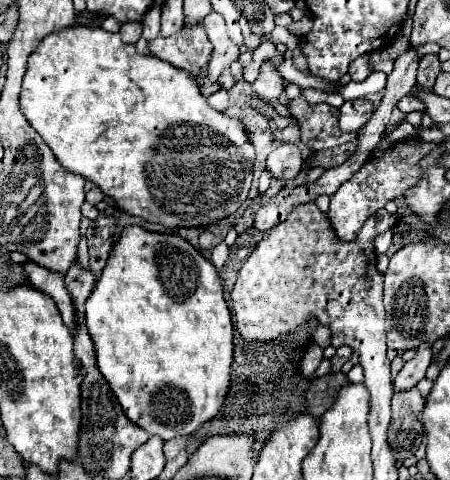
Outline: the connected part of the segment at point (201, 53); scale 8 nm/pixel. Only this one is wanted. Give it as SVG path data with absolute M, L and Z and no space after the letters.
M202 21L194 27L184 27L176 35L156 37L148 43L154 57L170 63L176 69L184 69L198 79L200 91L208 97L220 89L216 81L208 77L208 61L212 55L212 43L206 37Z

